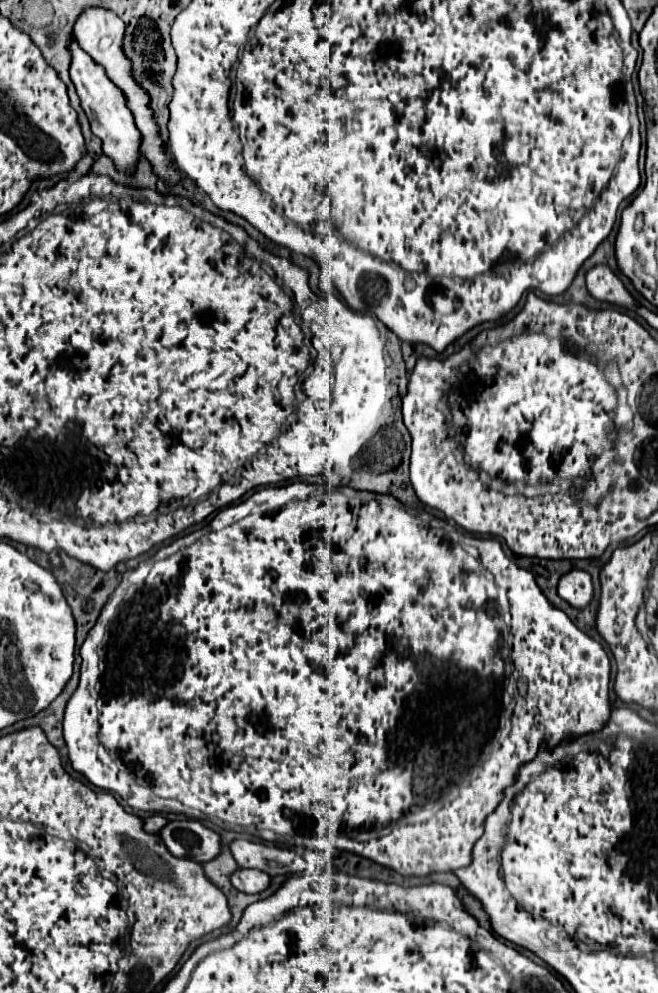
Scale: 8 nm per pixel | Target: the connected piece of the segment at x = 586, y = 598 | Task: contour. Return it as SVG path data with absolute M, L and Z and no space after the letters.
M570 570L560 578L558 584L558 596L570 602L576 608L584 608L594 598L594 584L592 576L584 570Z

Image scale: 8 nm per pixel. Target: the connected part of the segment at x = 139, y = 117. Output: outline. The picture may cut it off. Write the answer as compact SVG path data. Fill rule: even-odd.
M88 6L88 8L84 8L84 12L78 16L78 20L74 24L74 38L78 40L78 44L82 46L82 50L86 50L96 62L100 62L106 68L106 72L112 78L112 82L116 82L116 86L124 92L124 96L128 100L128 108L132 110L134 120L136 120L136 126L142 132L142 138L144 138L142 152L146 154L146 158L154 166L154 172L158 176L162 176L166 182L174 184L182 176L180 176L180 172L176 168L172 168L172 164L168 160L168 152L164 150L164 144L160 140L160 132L158 132L156 120L152 118L152 110L148 108L148 102L150 102L148 94L134 82L134 78L130 74L130 62L128 62L128 58L122 52L122 36L124 36L124 22L118 18L116 12L106 10L106 8L100 8L100 6Z

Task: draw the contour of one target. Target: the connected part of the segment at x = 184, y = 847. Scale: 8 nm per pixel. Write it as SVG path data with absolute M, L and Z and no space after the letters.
M172 820L160 830L160 838L178 858L208 862L220 852L220 836L198 820Z

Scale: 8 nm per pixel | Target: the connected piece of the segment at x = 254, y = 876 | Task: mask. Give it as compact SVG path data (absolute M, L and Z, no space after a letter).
M238 868L236 872L232 872L230 882L232 882L232 886L234 886L236 890L240 890L240 892L258 894L258 892L262 892L264 888L268 888L270 876L264 874L262 870L244 870L244 868Z

